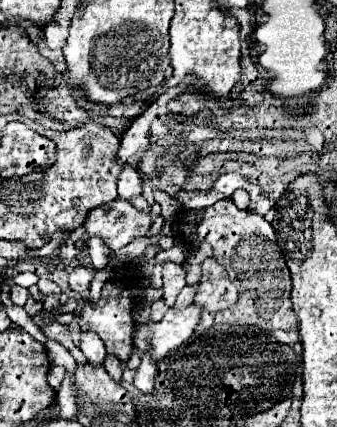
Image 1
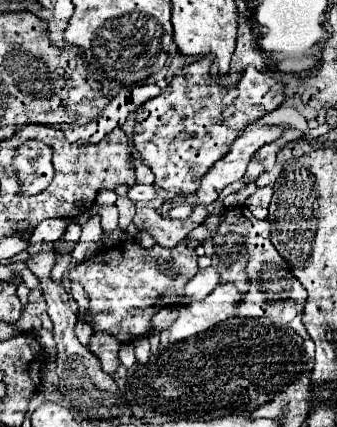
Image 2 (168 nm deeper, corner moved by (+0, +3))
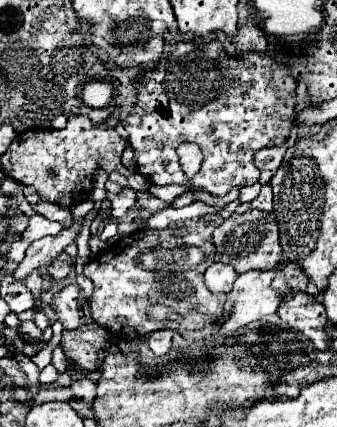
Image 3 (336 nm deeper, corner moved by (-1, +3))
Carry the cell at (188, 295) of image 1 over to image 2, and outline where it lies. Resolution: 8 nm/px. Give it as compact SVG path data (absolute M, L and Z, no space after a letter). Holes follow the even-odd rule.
M208 267L208 269L200 269L184 287L184 297L188 301L200 301L204 299L208 293L212 293L216 289L216 285L220 283L220 277L216 273L216 269Z

